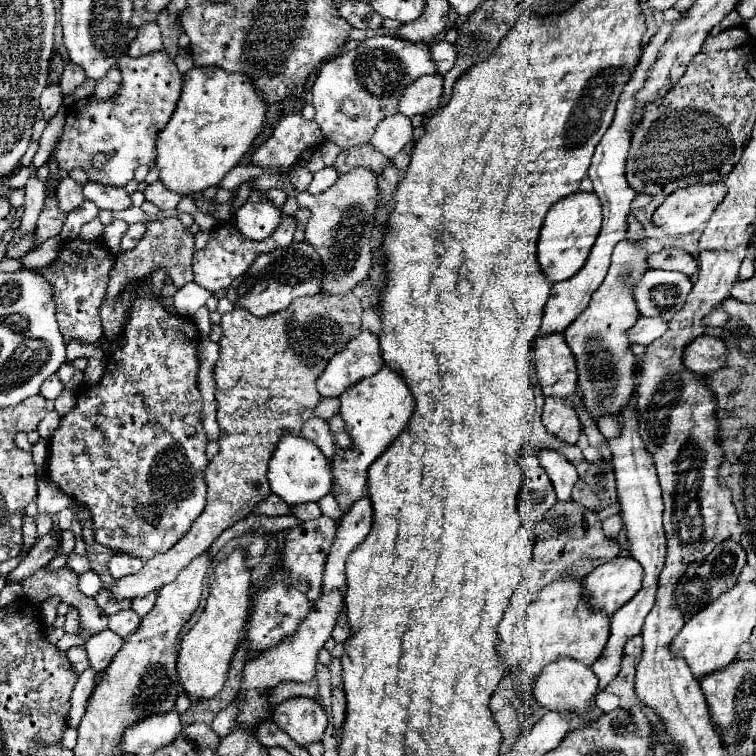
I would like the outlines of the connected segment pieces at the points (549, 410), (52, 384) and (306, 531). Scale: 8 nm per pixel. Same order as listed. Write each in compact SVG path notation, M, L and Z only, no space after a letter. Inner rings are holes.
M558 397L546 399L542 423L548 433L562 437L562 441L566 441L566 443L576 443L582 433L582 425L578 421L576 411L572 409L572 405L568 401L558 399Z
M52 375L52 377L48 377L48 379L42 383L40 393L42 393L46 399L56 399L56 395L58 395L62 389L64 389L62 381L60 381L56 375Z
M326 515L312 519L312 521L304 521L298 527L286 529L282 565L290 573L290 583L294 583L296 589L304 591L310 601L314 601L314 599L318 599L318 595L322 595L322 587L320 587L322 585L322 571L324 571L324 561L330 551L334 535L336 535L336 525Z

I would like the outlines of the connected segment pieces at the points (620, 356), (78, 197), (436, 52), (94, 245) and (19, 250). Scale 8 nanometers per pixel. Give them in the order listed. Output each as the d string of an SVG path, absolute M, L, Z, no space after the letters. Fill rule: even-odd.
M614 249L612 265L604 283L594 291L588 307L564 331L566 343L578 363L578 387L592 417L598 417L602 413L616 415L622 409L622 403L630 399L630 391L634 391L636 357L630 351L626 331L638 319L638 309L634 307L630 287L634 287L642 271L650 269L646 267L646 257L648 253L644 253L642 249Z
M70 177L62 179L58 189L56 189L56 199L58 199L58 207L62 213L70 213L74 211L82 201L84 201L84 195L82 195L82 185L72 181Z
M438 41L432 45L432 59L438 67L438 73L444 75L456 63L456 47L448 41Z
M70 239L64 241L64 249L60 251L54 263L38 269L38 273L42 273L54 289L56 319L66 343L72 339L94 343L102 337L102 323L98 311L104 299L106 279L112 265L114 265L114 255L108 249L104 249L102 243Z
M30 235L30 239L22 239L22 243L8 245L8 249L6 249L6 257L22 257L24 253L30 251L32 245L34 245L34 235Z

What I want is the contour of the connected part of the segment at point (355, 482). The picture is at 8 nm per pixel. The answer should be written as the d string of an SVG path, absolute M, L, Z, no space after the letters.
M382 367L376 375L366 377L358 381L356 385L348 387L340 395L340 415L346 423L346 431L352 439L352 445L348 449L338 449L334 453L332 461L332 495L336 497L342 513L348 511L358 499L362 499L368 491L368 479L366 471L368 467L390 447L390 443L398 437L398 433L406 427L412 409L414 409L414 399L410 395L410 389L406 387L404 379L392 371Z

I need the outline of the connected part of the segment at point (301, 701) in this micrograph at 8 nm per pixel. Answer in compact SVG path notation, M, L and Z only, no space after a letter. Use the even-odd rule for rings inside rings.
M296 697L280 703L272 719L302 749L310 743L322 741L328 725L324 707L308 697Z

